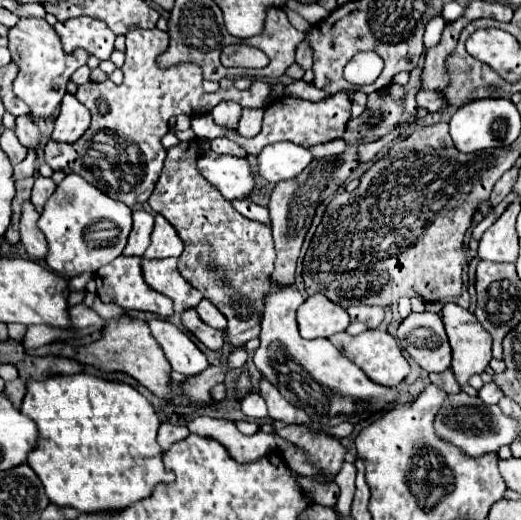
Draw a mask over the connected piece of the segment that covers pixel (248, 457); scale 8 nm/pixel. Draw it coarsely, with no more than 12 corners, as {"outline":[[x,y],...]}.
{"outline":[[196,417],[190,433],[220,441],[236,461],[270,453],[274,435],[242,435],[226,419]]}

